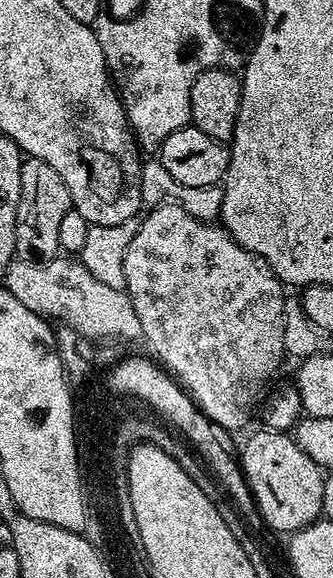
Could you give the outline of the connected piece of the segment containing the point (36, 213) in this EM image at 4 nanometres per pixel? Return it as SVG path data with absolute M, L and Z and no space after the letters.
M25 156L20 162L22 191L18 195L18 215L16 216L16 257L21 261L54 261L61 252L58 230L62 218L72 209L70 191L58 176L58 171L42 159Z

